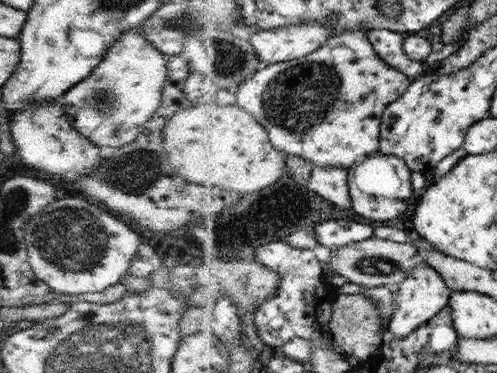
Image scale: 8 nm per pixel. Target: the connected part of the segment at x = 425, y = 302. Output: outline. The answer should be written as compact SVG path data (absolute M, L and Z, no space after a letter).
M420 263L404 282L396 302L396 314L390 324L390 335L398 340L405 340L408 335L420 329L420 326L436 318L451 303L452 288L444 275L430 263Z

